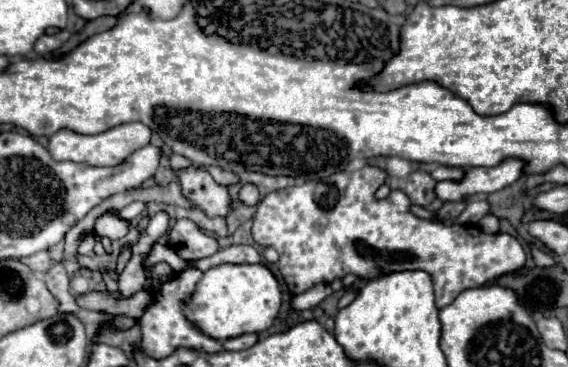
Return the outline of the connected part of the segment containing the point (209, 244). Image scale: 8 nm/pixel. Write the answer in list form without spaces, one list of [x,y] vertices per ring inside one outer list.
[[[180,219],[172,225],[168,231],[168,247],[172,247],[188,263],[214,255],[220,249],[214,237],[202,233],[198,225],[188,219]]]

